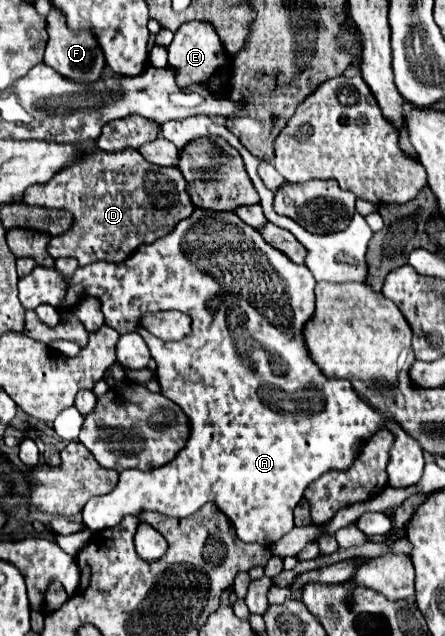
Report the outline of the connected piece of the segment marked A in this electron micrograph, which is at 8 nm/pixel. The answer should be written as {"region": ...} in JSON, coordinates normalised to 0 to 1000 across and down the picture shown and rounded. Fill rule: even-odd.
{"region":[[[443,327],[420,346],[407,346],[384,368],[344,384],[321,384],[267,415],[209,412],[191,421],[178,418],[164,434],[146,434],[128,428],[128,421],[83,418],[65,434],[43,440],[43,472],[52,484],[110,478],[160,487],[160,481],[173,481],[187,469],[209,465],[227,475],[240,513],[258,516],[267,525],[310,522],[330,538],[339,563],[353,569],[362,619],[398,632],[425,660],[425,692],[393,723],[335,742],[281,739],[254,774],[213,780],[191,792],[187,824],[209,836],[249,830],[285,808],[326,802],[420,814],[456,792],[479,789],[524,821],[546,852],[578,852],[604,862],[661,830],[658,807],[681,770],[739,739],[771,742],[789,736],[820,692],[856,673],[870,673],[888,686],[870,730],[874,761],[883,767],[915,767],[946,755],[955,723],[937,692],[897,667],[820,635],[798,619],[784,597],[735,594],[721,579],[694,566],[681,531],[681,516],[708,491],[708,440],[694,421],[654,412],[627,393],[609,390],[573,358],[542,349],[524,333],[461,333]],[[353,487],[402,487],[420,494],[429,500],[429,525],[402,538],[366,538],[344,528],[315,511],[315,502],[321,494]],[[609,632],[649,632],[649,642],[627,645],[622,635]]]}

